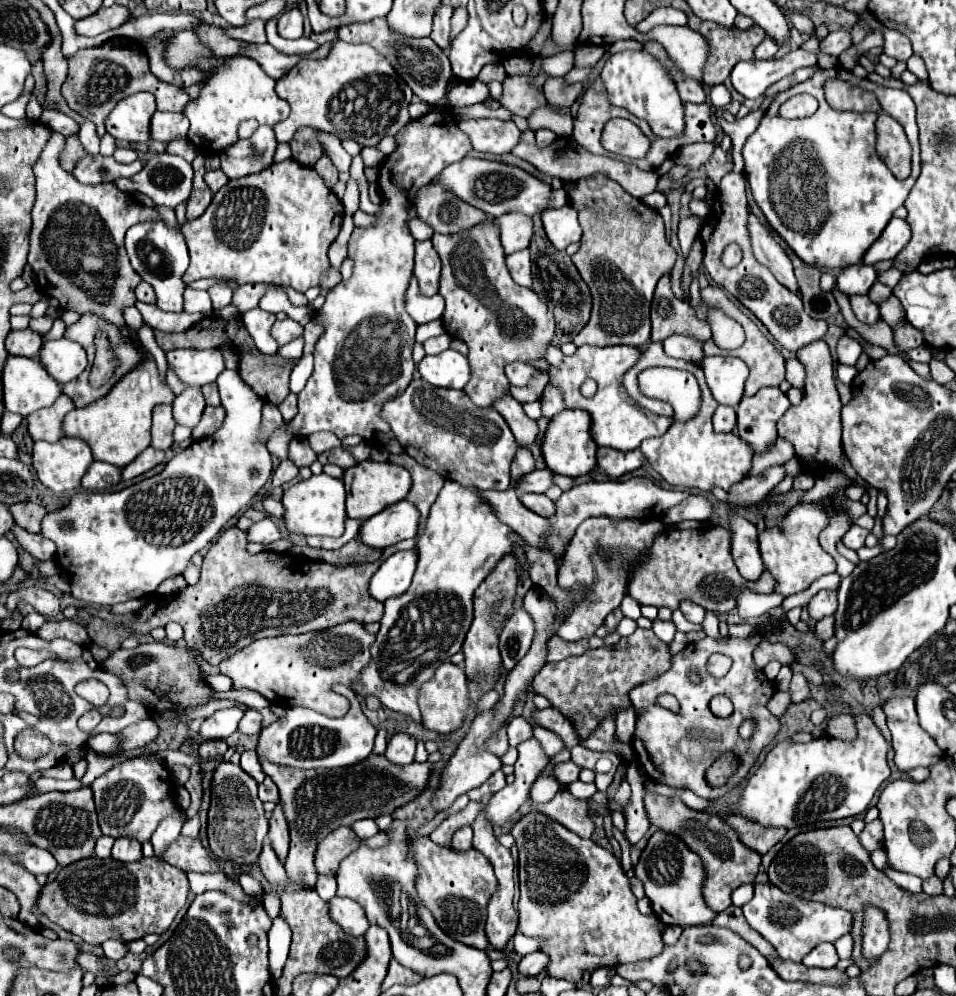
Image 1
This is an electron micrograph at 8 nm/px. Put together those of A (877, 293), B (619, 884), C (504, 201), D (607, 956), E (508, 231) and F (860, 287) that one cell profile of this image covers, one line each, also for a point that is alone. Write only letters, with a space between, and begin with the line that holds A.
A
B D
C
E
F

